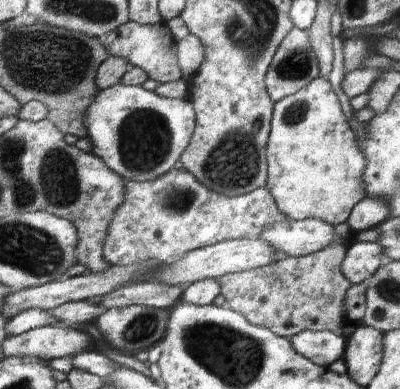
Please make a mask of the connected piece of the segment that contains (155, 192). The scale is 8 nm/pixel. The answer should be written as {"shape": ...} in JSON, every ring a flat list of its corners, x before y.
{"shape":[[174,167,167,172,167,174,162,175,161,177,151,180,151,181,125,181,125,189,124,189,124,198,123,203,116,210,115,218,113,218,111,222,111,226,109,226,109,232,107,234,107,238,105,240,103,254,105,261,110,266,134,266,145,263,146,261,155,261,157,263,165,263,169,259,176,258,179,255,185,255,190,251,195,251,202,247,207,247,209,245,213,245,216,243,221,243,222,241,228,239,243,239,247,237,255,238,257,237,265,227,267,227,270,223,276,223,277,221,281,221,284,219,289,219,285,214,281,213,279,209,277,209,275,198,272,197,272,194,269,193,269,190,266,187,257,188,256,191,245,194,238,195,235,197,229,197,213,190,209,189,207,186,203,185,189,169,179,168,176,170]]}

